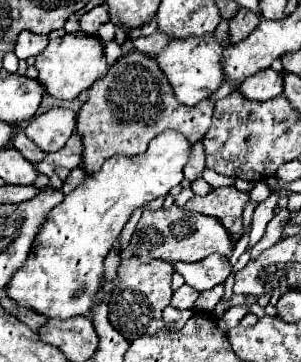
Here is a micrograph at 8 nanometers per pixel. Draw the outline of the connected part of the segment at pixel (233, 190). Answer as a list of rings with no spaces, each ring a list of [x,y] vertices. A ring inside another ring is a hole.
[[[235,185],[231,187],[217,187],[211,189],[207,195],[195,195],[185,203],[185,209],[213,215],[223,225],[227,231],[239,239],[243,235],[243,225],[241,225],[241,213],[249,201],[249,195],[245,191],[239,191]]]

